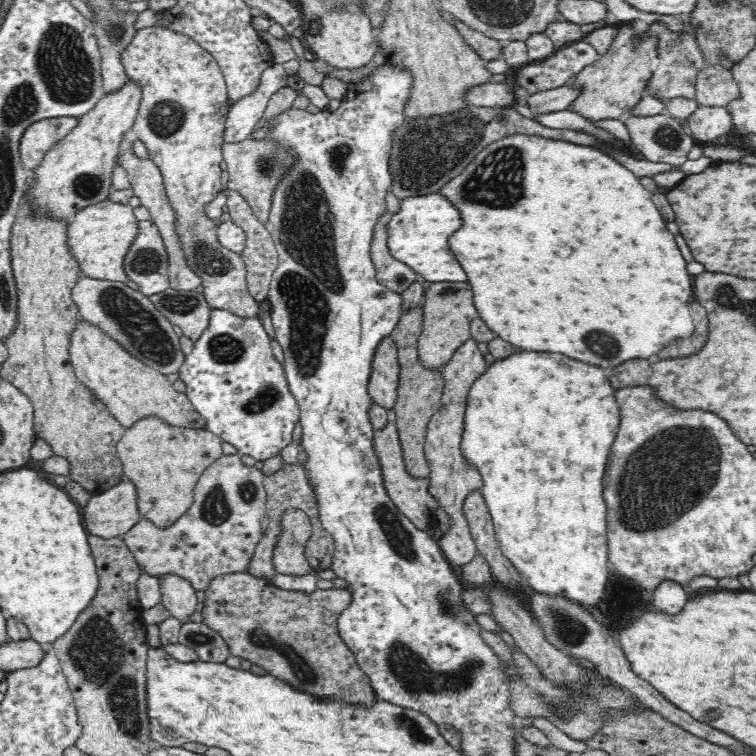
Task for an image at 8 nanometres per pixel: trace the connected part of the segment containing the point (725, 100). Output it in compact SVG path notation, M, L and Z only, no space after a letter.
M720 63L706 64L698 72L695 89L697 103L709 107L725 107L739 95L738 83L730 69Z

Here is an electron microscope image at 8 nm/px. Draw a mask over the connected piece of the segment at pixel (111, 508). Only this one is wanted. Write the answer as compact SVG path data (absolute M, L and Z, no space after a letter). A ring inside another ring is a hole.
M122 482L102 493L92 494L84 506L84 526L89 535L110 540L123 537L142 518L137 507L137 490L130 482Z

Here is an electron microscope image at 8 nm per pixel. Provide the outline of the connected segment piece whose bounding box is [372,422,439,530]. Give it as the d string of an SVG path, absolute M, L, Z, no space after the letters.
M388 422L382 428L373 432L372 448L380 465L384 491L394 503L394 506L419 529L425 530L426 525L435 524L433 512L439 508L437 502L429 496L430 478L416 480L406 472L399 431L395 422Z

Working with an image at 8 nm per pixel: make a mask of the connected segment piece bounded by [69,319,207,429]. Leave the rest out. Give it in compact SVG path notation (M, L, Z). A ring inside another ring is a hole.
M80 319L70 342L71 364L79 383L88 388L124 429L147 417L156 417L174 427L206 429L207 421L195 411L186 393L176 392L166 375L131 356L99 328Z

